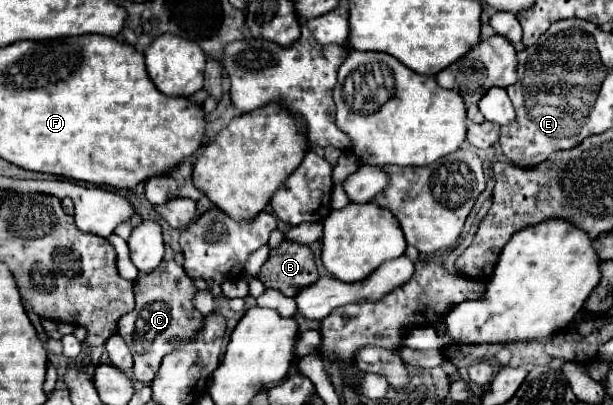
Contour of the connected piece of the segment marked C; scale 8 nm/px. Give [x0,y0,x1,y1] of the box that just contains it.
[119,260,203,384]

